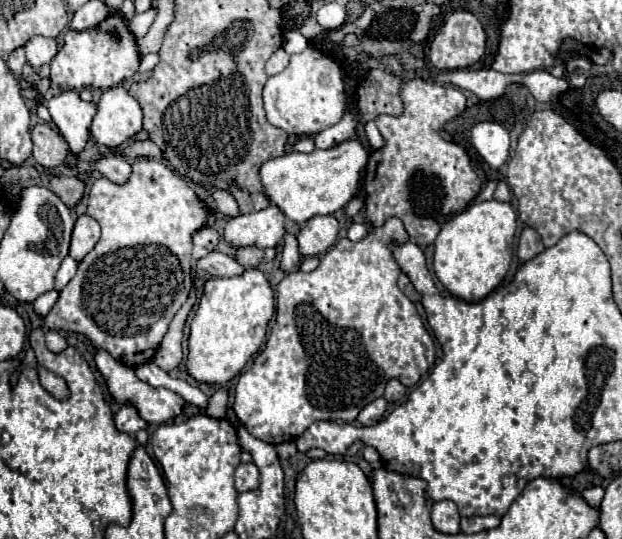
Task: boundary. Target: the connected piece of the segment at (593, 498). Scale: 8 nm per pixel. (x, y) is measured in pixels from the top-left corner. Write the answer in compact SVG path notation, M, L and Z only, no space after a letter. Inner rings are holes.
M597 486L597 488L589 488L589 490L585 490L585 492L583 492L583 498L585 498L585 502L587 502L591 508L595 508L595 510L597 510L597 508L601 506L603 494L605 494L605 492L603 492L603 488L599 488L599 486Z

